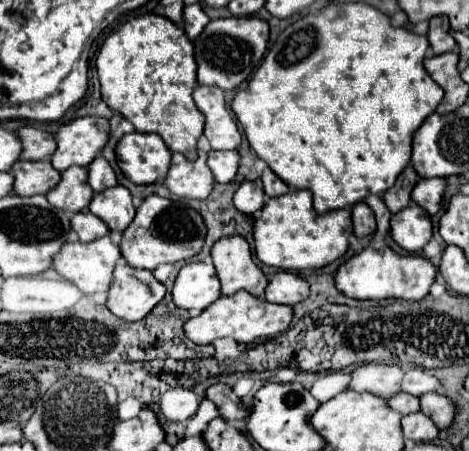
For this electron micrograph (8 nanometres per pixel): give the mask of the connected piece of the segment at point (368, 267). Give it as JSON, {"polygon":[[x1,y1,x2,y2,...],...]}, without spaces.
{"polygon":[[367,196,365,204,371,206,377,218,377,232,373,242,359,254,351,256,343,262,335,274,335,286,349,298,357,300,381,300,381,298,405,298,405,300,421,300,429,294,431,284,435,282,435,266,429,260,417,256,399,256,385,244,385,236,389,232,389,216,391,212,385,208,379,196]]}

